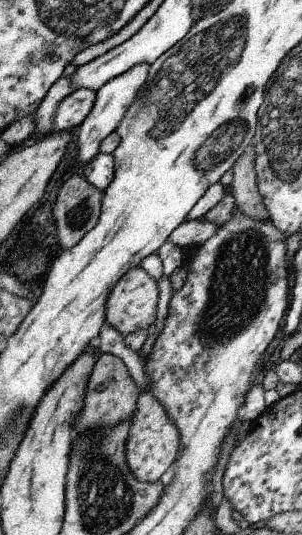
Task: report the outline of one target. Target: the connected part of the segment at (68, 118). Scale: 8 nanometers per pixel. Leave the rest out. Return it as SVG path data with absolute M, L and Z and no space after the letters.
M84 88L77 89L66 96L55 111L52 132L76 130L89 116L96 100L97 91Z

